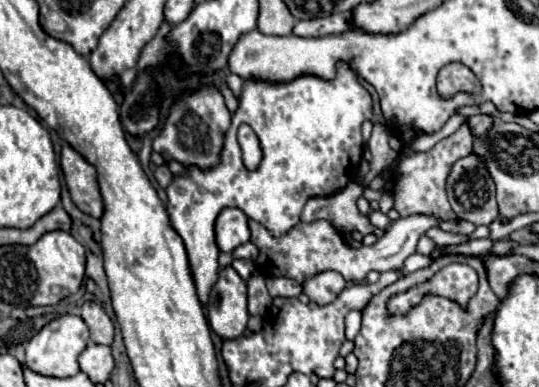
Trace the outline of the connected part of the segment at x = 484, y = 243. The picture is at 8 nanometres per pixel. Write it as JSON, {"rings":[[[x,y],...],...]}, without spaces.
{"rings":[[[481,238],[481,240],[471,240],[461,246],[447,246],[447,254],[465,254],[465,256],[477,256],[477,254],[489,254],[493,248],[491,238]]]}

